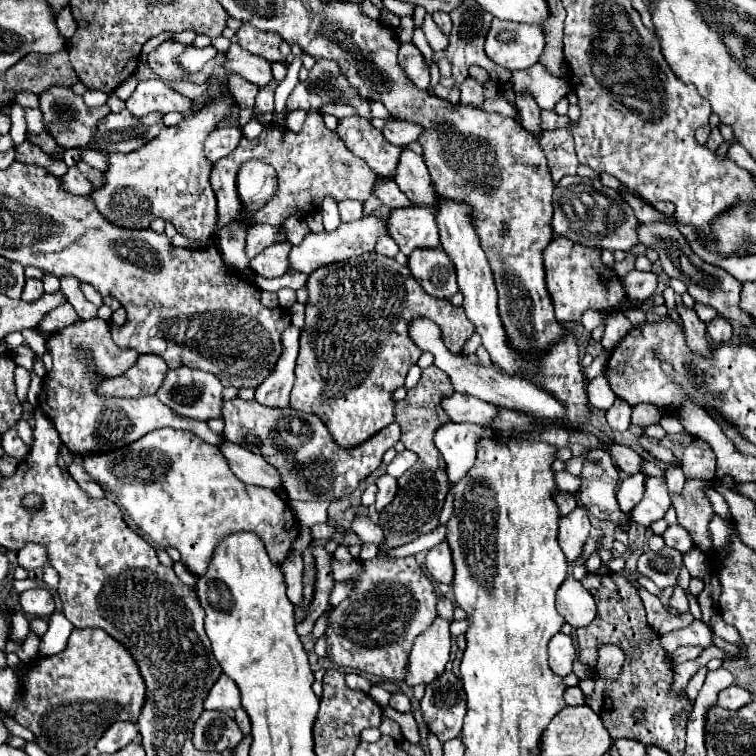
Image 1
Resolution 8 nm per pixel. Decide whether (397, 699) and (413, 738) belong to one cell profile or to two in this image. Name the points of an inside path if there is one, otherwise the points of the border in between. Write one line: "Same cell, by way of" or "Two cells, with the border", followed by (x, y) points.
Two cells, with the border (390, 705), (394, 710), (397, 710), (402, 714), (412, 713)

